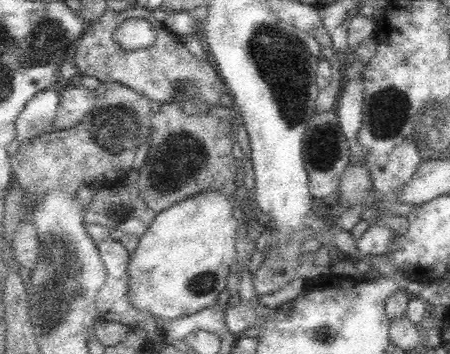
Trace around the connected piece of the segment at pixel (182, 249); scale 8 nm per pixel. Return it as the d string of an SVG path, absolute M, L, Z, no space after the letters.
M208 189L157 213L137 243L135 252L130 254L127 272L129 302L151 316L151 320L173 320L195 314L217 303L219 293L226 290L225 278L236 258L236 242L241 235L236 229L239 220L237 211L231 206L231 197L220 193Z

